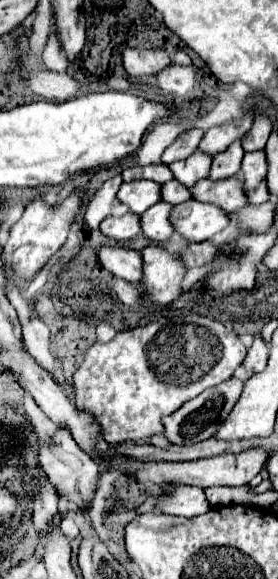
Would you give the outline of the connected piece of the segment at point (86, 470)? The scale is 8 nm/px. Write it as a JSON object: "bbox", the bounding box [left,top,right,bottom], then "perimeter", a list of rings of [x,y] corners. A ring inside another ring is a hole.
{"bbox":[37,426,99,508],"perimeter":[[[57,426],[57,432],[49,440],[39,438],[37,440],[37,450],[39,450],[39,466],[45,470],[51,484],[57,490],[65,492],[67,500],[73,506],[87,508],[91,504],[93,496],[95,496],[95,482],[99,478],[97,462],[93,462],[93,458],[89,458],[87,452],[77,446],[73,436],[69,436],[69,430],[61,428],[61,426]]]}

